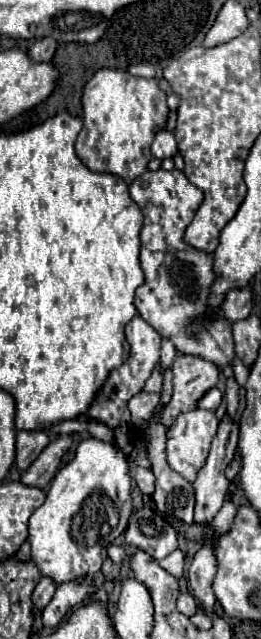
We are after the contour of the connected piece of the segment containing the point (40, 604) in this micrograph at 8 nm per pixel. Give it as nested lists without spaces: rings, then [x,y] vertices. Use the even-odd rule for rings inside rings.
[[[41,577],[41,581],[37,583],[37,587],[35,587],[35,591],[33,591],[35,611],[37,611],[37,609],[43,609],[43,607],[51,601],[55,589],[57,589],[57,583],[51,583],[51,579],[43,579],[43,577]]]

